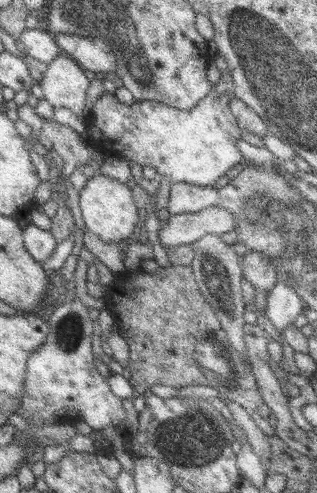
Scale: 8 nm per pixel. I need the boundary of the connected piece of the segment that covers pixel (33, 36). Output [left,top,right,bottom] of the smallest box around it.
[18,27,62,65]

